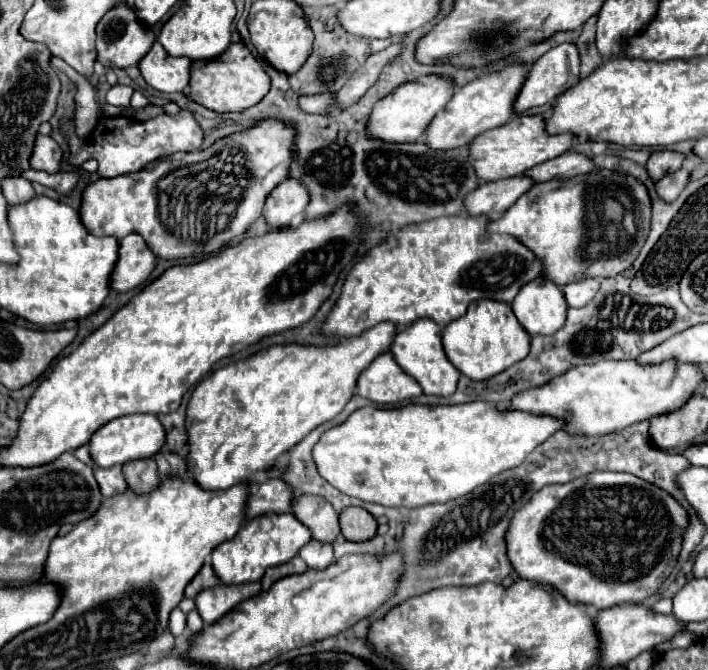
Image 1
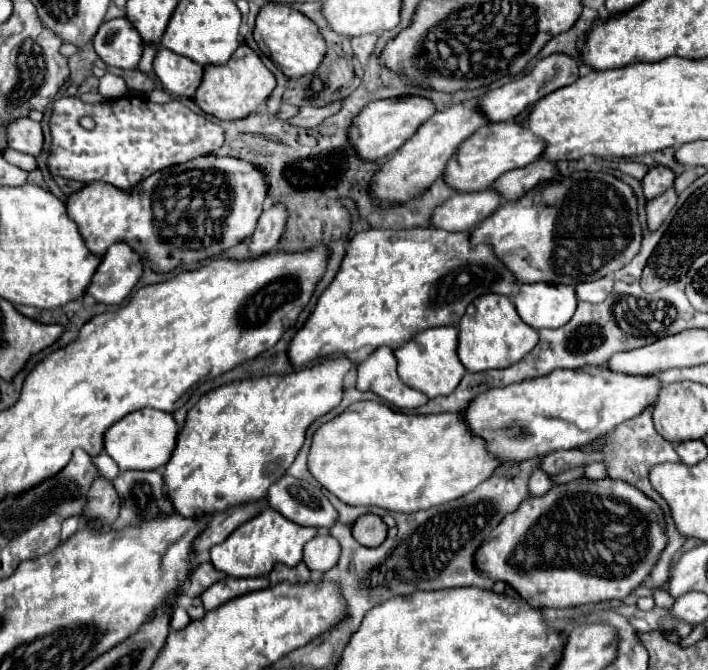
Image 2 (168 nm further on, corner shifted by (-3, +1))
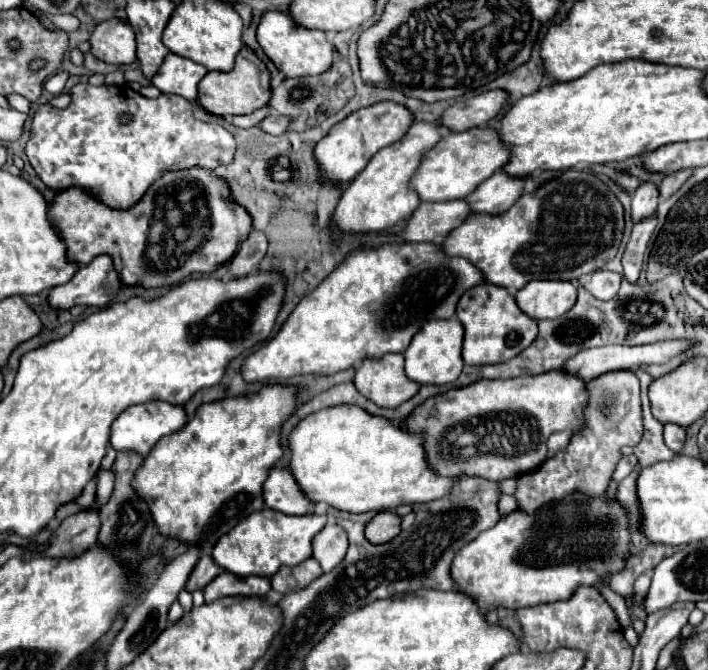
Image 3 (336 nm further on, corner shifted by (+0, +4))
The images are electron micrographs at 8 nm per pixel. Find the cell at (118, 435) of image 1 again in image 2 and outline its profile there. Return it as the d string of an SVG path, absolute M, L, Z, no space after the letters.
M137 409L111 425L105 433L105 453L119 465L119 469L151 471L165 465L171 457L177 439L177 423L171 413L159 409Z

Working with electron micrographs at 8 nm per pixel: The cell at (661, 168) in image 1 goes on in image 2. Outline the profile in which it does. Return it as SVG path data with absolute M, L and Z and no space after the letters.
M653 167L649 169L649 173L643 177L643 195L647 201L655 199L657 195L663 195L669 187L673 187L673 179L675 179L675 173L667 167Z

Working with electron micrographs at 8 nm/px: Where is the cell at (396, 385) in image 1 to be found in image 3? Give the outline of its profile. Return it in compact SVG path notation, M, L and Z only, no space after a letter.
M402 354L366 358L356 370L354 384L360 394L382 408L396 408L420 390L418 384L406 378Z

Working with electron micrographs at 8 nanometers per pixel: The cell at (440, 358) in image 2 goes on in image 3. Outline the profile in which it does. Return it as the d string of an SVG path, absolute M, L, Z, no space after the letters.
M456 318L450 320L430 320L430 324L424 324L418 332L418 336L414 336L414 340L410 342L410 348L404 352L406 358L406 376L418 384L434 384L434 386L442 386L442 384L452 384L460 372L462 372L462 336L464 336L464 328Z

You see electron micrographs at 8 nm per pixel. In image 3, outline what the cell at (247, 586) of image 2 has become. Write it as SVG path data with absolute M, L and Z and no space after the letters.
M222 572L204 588L204 598L206 602L212 602L224 596L266 596L268 590L270 580L264 576L234 576Z

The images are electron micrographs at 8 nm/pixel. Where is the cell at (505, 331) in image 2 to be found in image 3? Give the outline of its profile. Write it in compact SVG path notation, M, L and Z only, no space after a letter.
M486 282L464 292L464 296L458 302L456 316L464 326L462 358L470 366L506 362L518 356L524 348L528 348L528 344L532 344L534 338L538 336L536 320L520 312L512 292L506 288L498 288L494 284L486 284Z

